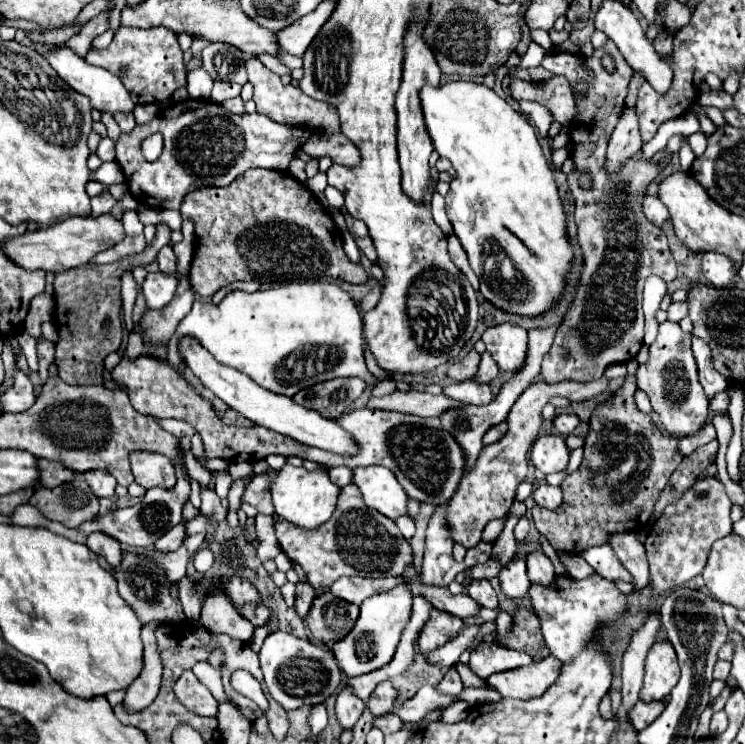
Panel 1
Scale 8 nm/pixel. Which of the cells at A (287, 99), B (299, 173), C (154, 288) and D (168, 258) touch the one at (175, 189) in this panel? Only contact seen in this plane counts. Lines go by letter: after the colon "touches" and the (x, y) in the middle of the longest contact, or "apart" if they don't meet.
A: touches (282, 123)
B: touches (290, 162)
C: apart
D: apart

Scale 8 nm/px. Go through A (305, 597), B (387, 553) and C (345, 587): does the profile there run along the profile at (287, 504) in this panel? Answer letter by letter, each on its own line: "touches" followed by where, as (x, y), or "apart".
A: apart
B: touches (318, 525)
C: apart

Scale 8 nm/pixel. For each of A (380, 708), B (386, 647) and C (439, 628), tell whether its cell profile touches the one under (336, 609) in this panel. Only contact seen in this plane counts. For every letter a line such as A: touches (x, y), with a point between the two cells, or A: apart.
A: apart
B: touches (351, 628)
C: apart

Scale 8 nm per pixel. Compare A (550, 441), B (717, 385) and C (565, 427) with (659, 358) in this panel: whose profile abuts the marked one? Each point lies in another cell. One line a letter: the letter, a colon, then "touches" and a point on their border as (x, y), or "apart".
A: apart
B: touches (697, 368)
C: apart

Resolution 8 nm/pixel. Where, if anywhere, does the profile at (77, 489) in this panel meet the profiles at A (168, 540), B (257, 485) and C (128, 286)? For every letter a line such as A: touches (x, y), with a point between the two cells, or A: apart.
A: apart
B: apart
C: apart

